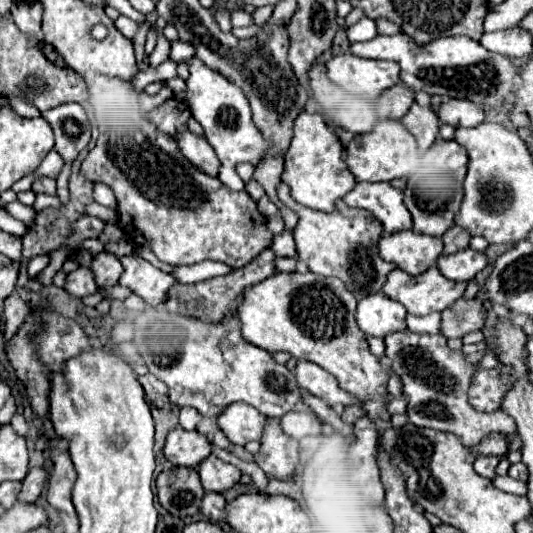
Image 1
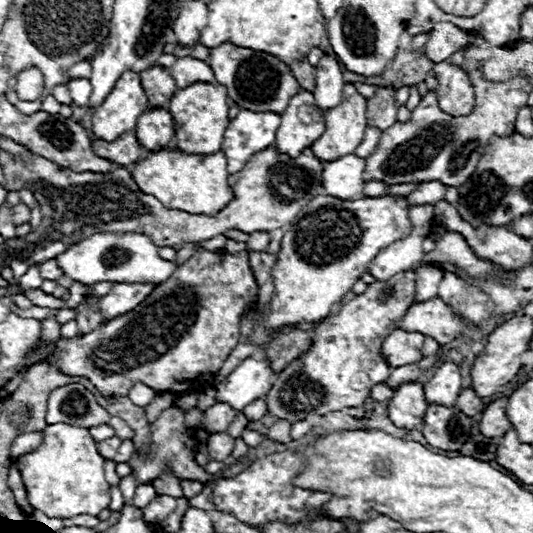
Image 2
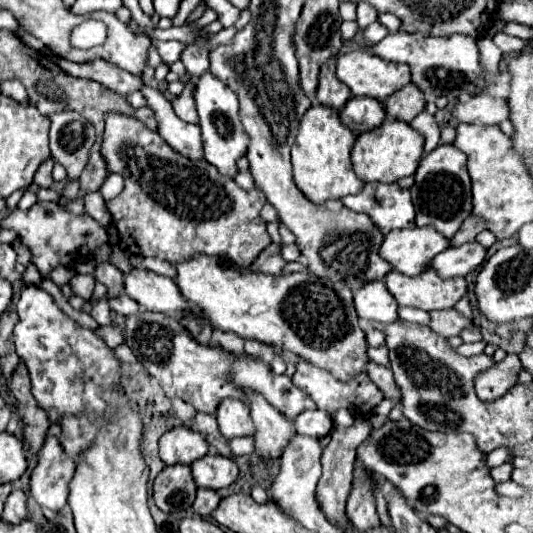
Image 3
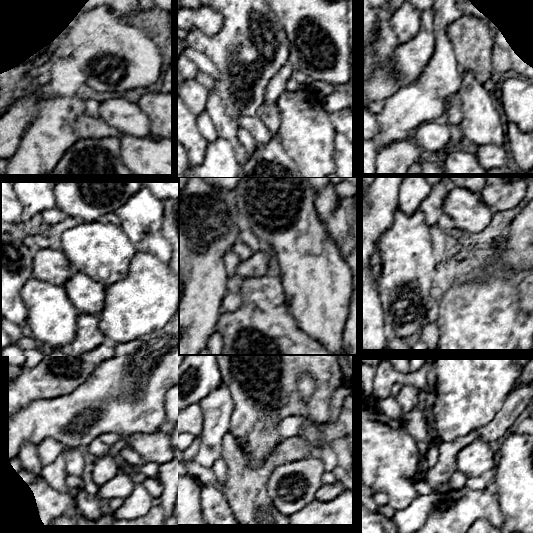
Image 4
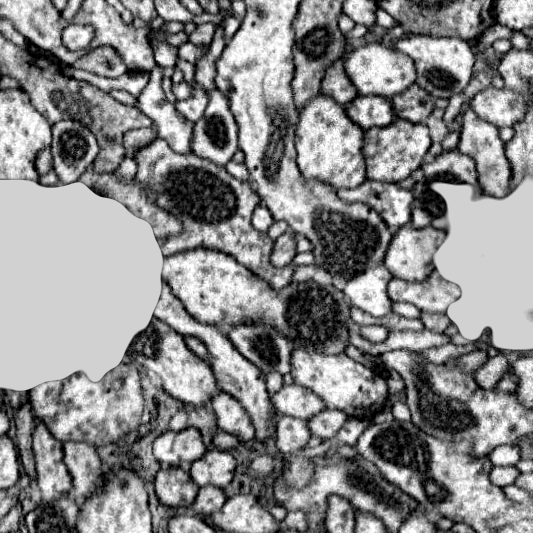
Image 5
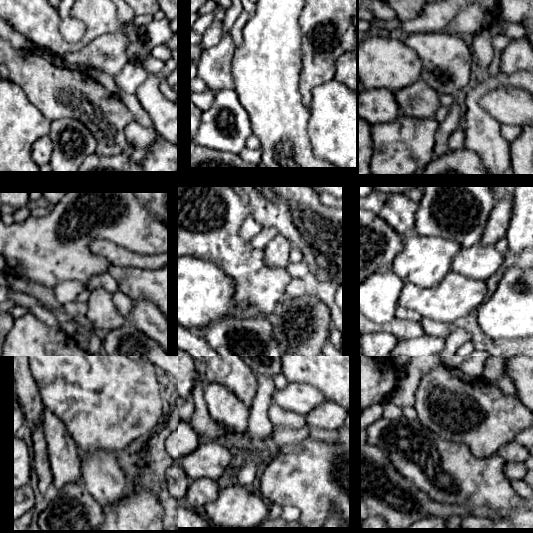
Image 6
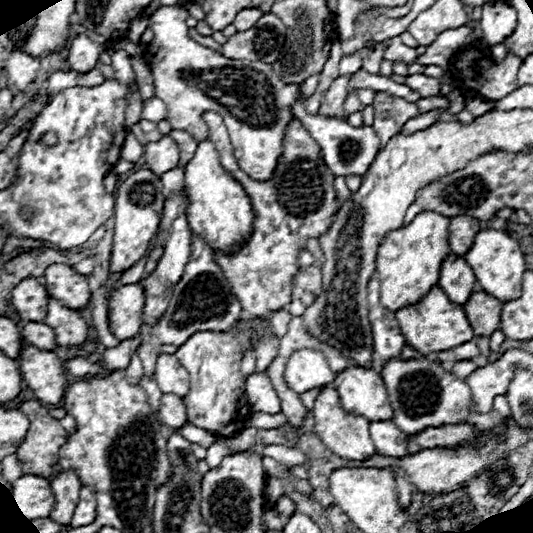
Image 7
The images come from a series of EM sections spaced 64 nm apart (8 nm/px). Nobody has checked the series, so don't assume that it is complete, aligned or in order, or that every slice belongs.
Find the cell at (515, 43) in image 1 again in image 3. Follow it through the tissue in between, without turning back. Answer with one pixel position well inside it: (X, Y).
(509, 45)

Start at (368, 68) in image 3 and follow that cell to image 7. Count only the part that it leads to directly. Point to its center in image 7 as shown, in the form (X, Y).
(495, 259)

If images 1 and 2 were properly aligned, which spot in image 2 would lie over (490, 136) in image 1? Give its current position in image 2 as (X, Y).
(219, 12)

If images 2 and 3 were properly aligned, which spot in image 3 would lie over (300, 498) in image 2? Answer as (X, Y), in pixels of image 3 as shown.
(60, 377)

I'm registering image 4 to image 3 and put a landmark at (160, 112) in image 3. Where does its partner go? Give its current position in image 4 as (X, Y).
(213, 438)

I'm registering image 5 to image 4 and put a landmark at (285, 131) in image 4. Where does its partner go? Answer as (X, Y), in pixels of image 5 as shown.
(355, 369)

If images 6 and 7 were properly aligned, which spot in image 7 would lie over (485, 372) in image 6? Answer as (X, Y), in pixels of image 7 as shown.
(281, 506)

